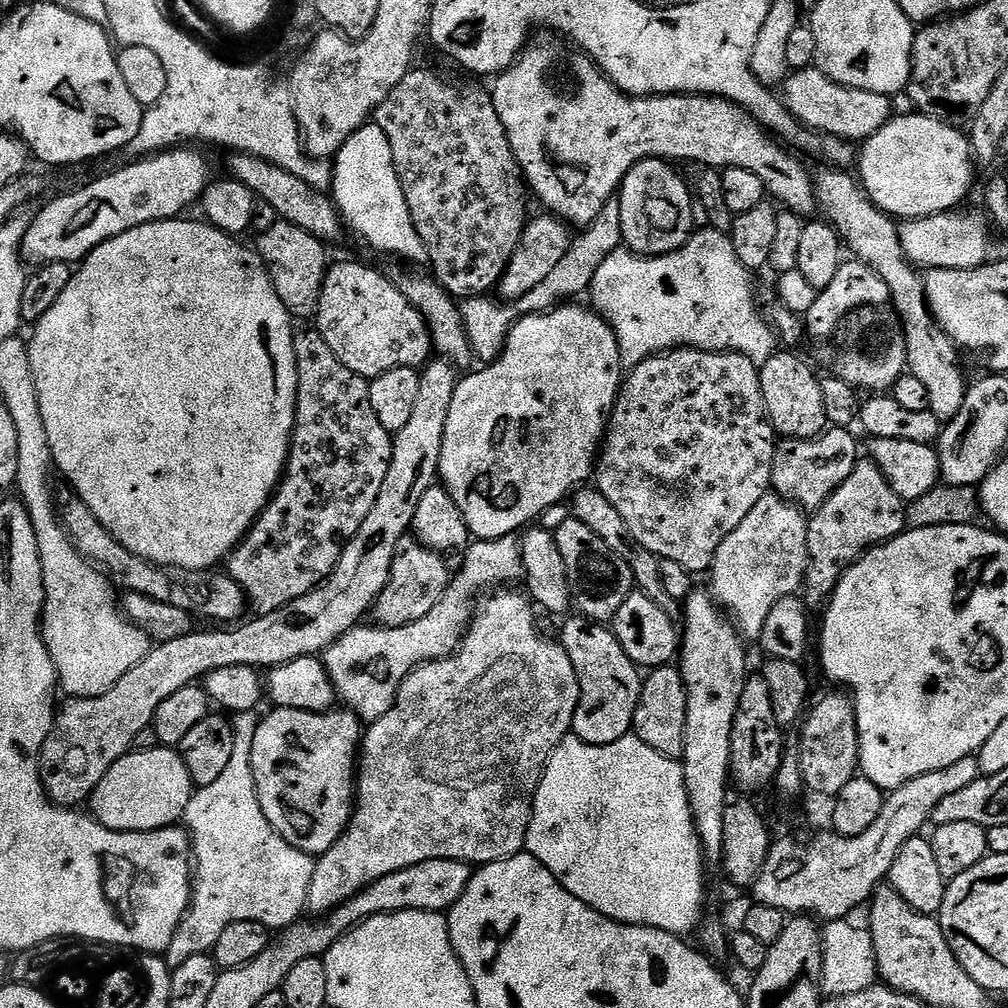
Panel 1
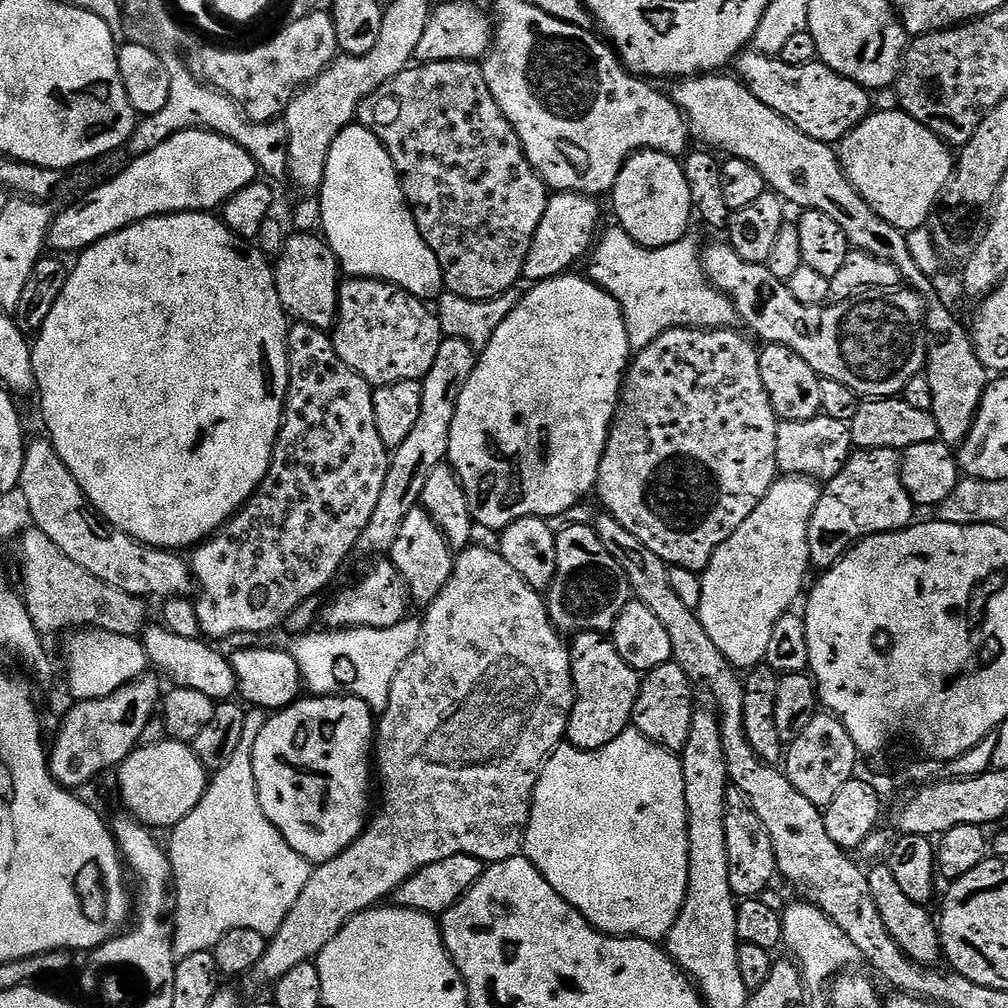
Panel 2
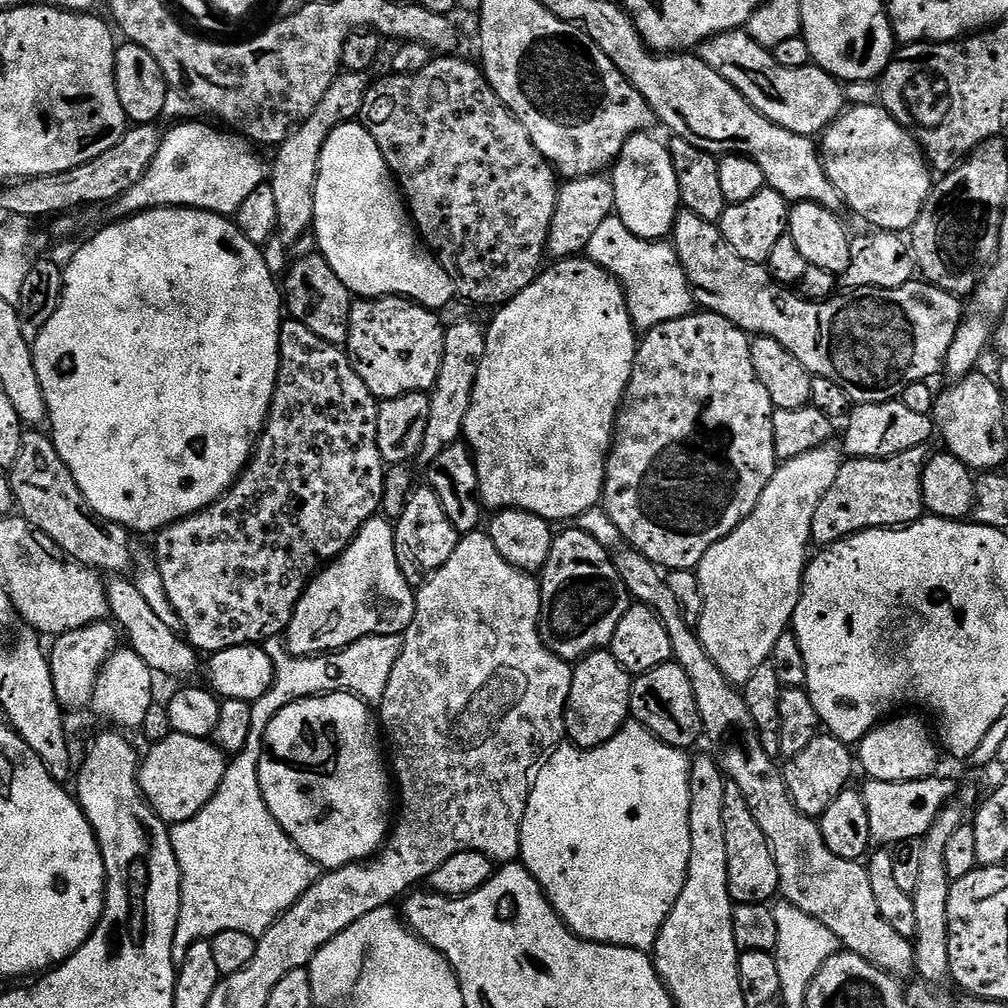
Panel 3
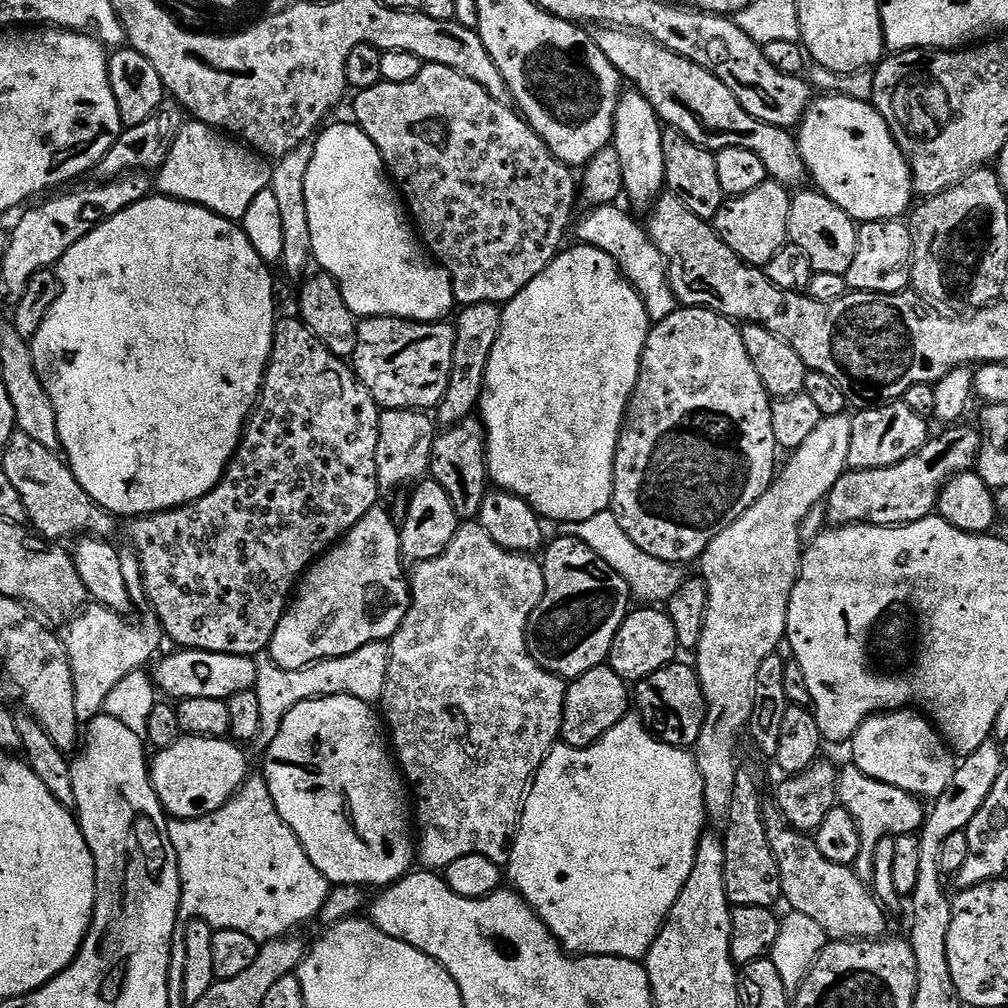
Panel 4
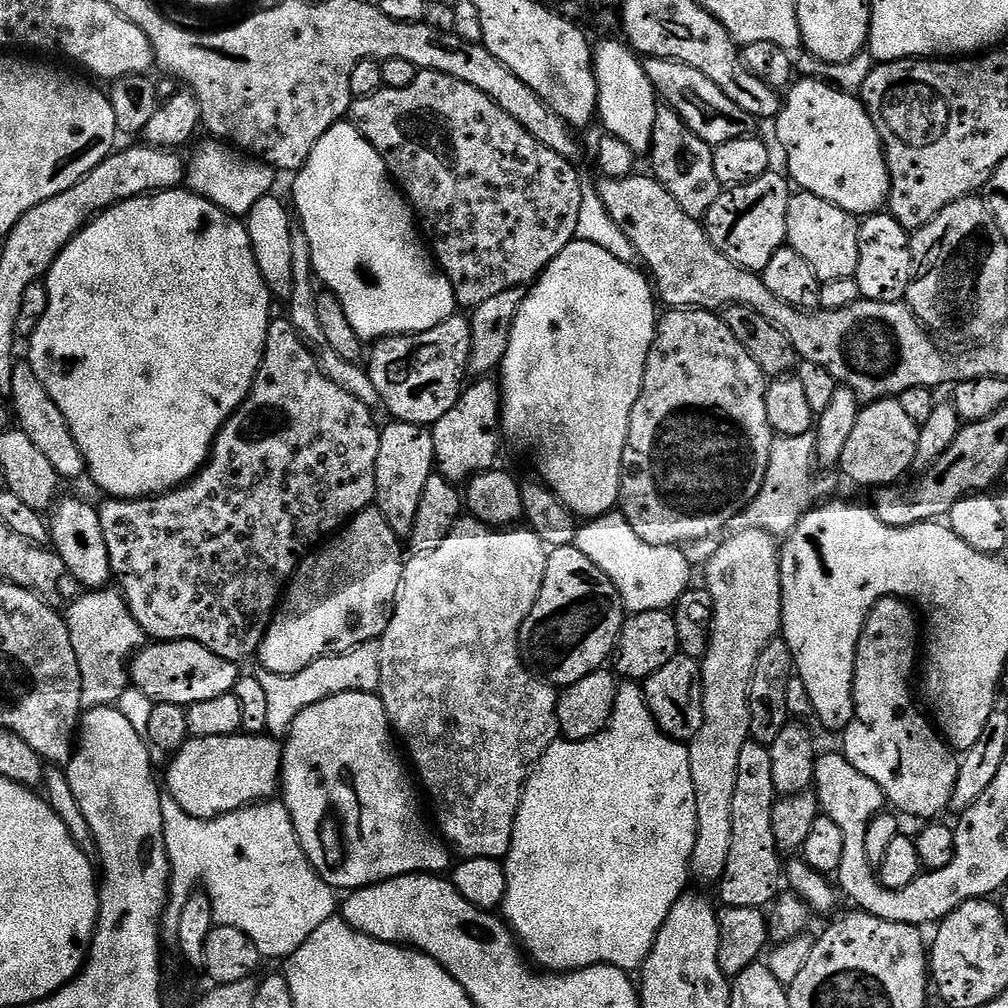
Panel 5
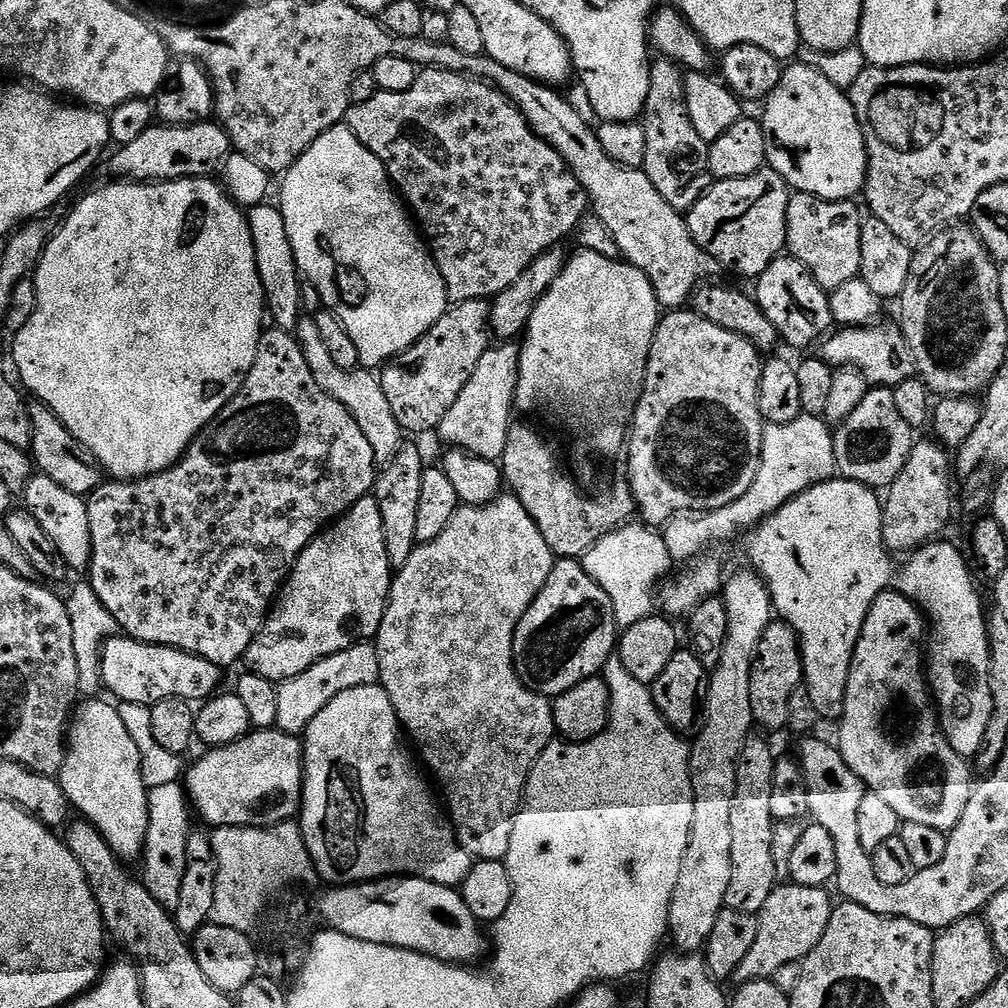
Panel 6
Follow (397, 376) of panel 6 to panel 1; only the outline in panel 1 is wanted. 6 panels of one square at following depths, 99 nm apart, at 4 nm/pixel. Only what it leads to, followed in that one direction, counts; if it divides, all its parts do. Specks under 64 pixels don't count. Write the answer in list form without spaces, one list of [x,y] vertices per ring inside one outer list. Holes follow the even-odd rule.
[[[344,260],[341,264],[333,263],[329,267],[314,323],[322,338],[326,338],[330,350],[338,354],[341,362],[350,366],[354,374],[369,382],[378,374],[386,374],[386,370],[419,369],[428,363],[434,352],[427,322],[420,316],[419,310],[405,298],[403,291],[397,285],[395,288],[378,269],[371,268],[368,264],[359,264],[356,260]]]

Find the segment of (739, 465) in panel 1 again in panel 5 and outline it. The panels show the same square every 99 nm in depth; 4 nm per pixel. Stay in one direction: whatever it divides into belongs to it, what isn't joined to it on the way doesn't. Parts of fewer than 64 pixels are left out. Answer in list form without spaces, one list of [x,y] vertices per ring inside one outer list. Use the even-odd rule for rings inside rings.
[[[682,308],[668,310],[659,317],[656,325],[656,337],[650,346],[650,354],[646,358],[646,374],[642,382],[642,390],[638,394],[638,402],[634,402],[634,410],[630,414],[630,426],[626,438],[626,450],[622,454],[622,470],[620,471],[620,502],[619,511],[634,526],[638,538],[650,542],[650,546],[683,546],[693,544],[695,540],[706,540],[715,537],[731,525],[732,519],[746,507],[762,490],[762,478],[766,478],[766,466],[770,462],[770,446],[774,433],[770,426],[770,418],[766,418],[766,390],[770,383],[764,375],[762,366],[750,358],[746,346],[730,334],[723,319],[715,311],[698,308]]]

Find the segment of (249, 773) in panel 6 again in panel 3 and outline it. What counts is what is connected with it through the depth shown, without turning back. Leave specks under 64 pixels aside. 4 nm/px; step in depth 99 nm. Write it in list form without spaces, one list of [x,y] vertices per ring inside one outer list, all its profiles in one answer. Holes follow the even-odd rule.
[[[171,732],[165,740],[158,741],[147,749],[148,753],[143,753],[140,761],[140,795],[147,800],[154,811],[159,814],[165,824],[171,826],[181,824],[190,818],[194,818],[214,798],[218,786],[222,786],[222,778],[228,769],[228,760],[225,753],[221,752],[211,739],[190,738],[186,734]]]

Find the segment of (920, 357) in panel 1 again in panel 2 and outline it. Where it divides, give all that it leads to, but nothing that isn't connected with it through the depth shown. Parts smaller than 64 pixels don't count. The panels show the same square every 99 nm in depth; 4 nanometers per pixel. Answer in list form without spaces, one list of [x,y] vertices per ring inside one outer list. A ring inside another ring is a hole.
[[[728,74],[690,76],[681,79],[676,89],[671,89],[672,101],[684,113],[695,139],[697,136],[704,143],[701,145],[709,149],[721,148],[728,152],[724,154],[729,157],[758,166],[769,189],[789,205],[797,204],[797,209],[821,212],[834,218],[855,251],[865,252],[896,266],[901,281],[921,298],[934,295],[933,277],[918,270],[910,254],[907,235],[890,226],[890,222],[877,214],[848,181],[833,145],[818,142],[818,138],[810,138],[810,134],[802,134],[802,130],[786,122],[782,114],[770,110],[766,102],[754,98],[751,90],[735,75],[724,75]],[[930,299],[927,301],[924,330],[924,343],[928,345],[926,375],[930,382],[930,394],[932,395],[932,417],[934,422],[938,422],[939,439],[949,446],[959,446],[972,429],[984,387],[989,384],[990,376],[984,363],[978,358],[969,329],[965,325],[964,328],[960,325],[959,318],[952,316],[951,310],[942,301]]]

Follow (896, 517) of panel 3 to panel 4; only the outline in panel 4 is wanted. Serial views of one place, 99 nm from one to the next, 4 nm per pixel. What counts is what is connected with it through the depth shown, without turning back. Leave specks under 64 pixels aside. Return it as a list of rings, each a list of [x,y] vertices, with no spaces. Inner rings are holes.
[[[952,426],[947,430],[944,430],[944,433],[942,433],[941,436],[933,435],[917,452],[910,454],[910,458],[902,458],[902,462],[898,462],[894,466],[882,466],[881,468],[875,468],[874,470],[858,470],[857,468],[854,468],[844,472],[842,478],[838,478],[838,482],[834,482],[834,486],[828,492],[826,501],[827,523],[832,526],[843,526],[845,524],[876,524],[880,528],[895,528],[901,524],[913,524],[914,522],[924,520],[928,516],[933,515],[933,513],[937,511],[940,502],[940,491],[944,489],[944,483],[952,476],[957,476],[959,472],[975,469],[976,457],[980,455],[980,446],[982,443],[981,433],[977,431],[975,427],[973,427],[974,429],[960,427],[964,426]]]

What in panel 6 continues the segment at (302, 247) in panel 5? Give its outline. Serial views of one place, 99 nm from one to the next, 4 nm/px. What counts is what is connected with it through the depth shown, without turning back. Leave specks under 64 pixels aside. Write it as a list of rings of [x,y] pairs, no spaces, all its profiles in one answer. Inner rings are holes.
[[[308,314],[301,315],[300,322],[294,333],[302,346],[302,354],[306,358],[306,366],[310,366],[310,374],[314,374],[314,382],[326,390],[350,414],[354,414],[354,422],[362,429],[362,434],[366,434],[366,439],[370,441],[370,446],[374,450],[377,461],[387,462],[400,453],[406,436],[400,427],[398,418],[394,418],[394,410],[390,410],[390,401],[386,399],[386,390],[382,390],[382,382],[379,375],[372,370],[342,370],[342,366],[334,363],[334,358],[330,358],[326,342],[322,342],[322,333],[319,332],[315,319]]]

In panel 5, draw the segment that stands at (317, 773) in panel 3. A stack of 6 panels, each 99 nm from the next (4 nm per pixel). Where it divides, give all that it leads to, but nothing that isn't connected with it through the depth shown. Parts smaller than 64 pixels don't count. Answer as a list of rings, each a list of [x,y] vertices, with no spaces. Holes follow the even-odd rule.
[[[376,692],[334,694],[322,702],[314,702],[314,706],[306,706],[288,727],[280,767],[282,803],[288,807],[306,858],[334,890],[365,888],[399,876],[444,874],[453,867],[449,845],[442,842],[430,824],[428,829],[420,813],[421,793],[415,783],[408,784],[409,769],[406,764],[404,769],[395,743],[384,703]]]

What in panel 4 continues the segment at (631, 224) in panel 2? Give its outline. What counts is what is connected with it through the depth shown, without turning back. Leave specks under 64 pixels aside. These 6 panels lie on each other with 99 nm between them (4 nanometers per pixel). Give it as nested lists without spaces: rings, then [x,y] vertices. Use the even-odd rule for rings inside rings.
[[[635,90],[625,91],[618,102],[614,118],[612,144],[618,150],[618,156],[622,158],[622,182],[627,199],[632,199],[636,204],[651,206],[665,191],[666,162],[662,158],[663,137],[662,121],[654,106],[646,102],[642,93]]]

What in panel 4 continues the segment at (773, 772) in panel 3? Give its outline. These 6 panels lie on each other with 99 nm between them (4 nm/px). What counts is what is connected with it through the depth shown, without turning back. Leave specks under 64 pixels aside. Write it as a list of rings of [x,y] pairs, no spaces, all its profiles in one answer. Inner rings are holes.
[[[775,806],[765,807],[764,825],[770,850],[778,862],[782,900],[791,911],[814,918],[825,937],[833,941],[874,940],[885,935],[884,927],[888,924],[885,909],[855,867],[822,858],[815,839],[789,826]]]

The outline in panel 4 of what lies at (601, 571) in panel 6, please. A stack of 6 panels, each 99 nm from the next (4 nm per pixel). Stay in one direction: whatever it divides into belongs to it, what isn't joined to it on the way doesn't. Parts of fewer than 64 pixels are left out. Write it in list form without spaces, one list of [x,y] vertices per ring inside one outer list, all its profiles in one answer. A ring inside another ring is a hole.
[[[611,510],[602,514],[594,514],[594,518],[586,518],[586,522],[567,525],[566,532],[567,535],[586,542],[586,546],[590,546],[590,550],[594,550],[594,554],[598,554],[598,558],[602,558],[602,562],[610,565],[626,581],[629,593],[635,599],[637,596],[640,599],[637,601],[643,602],[645,605],[663,605],[672,597],[674,590],[678,590],[678,586],[682,586],[682,582],[686,578],[683,567],[670,562],[662,562],[662,558],[654,558],[650,554],[646,554],[646,550],[638,550],[638,546],[634,546],[634,542],[630,542],[630,538],[626,538],[626,530],[622,530],[622,526],[618,526],[618,518]]]

